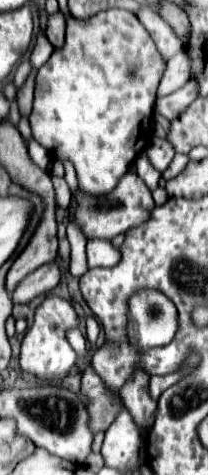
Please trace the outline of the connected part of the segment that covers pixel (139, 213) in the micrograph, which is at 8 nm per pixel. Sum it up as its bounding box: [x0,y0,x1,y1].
[75,173,155,239]

